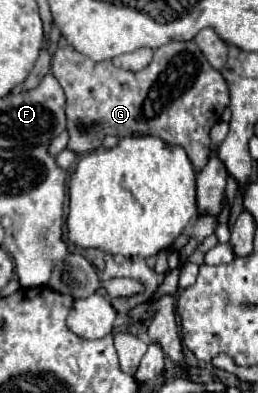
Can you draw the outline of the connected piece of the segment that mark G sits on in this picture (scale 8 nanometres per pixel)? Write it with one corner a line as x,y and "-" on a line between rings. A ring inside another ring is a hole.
172,41
158,47
152,63
136,73
118,69
112,61
94,63
66,45
52,55
52,75
66,93
70,135
66,149
82,155
100,149
106,135
120,139
152,135
164,143
182,147
196,173
206,167
212,155
210,129
220,121
220,115
230,101
224,77
212,69
206,57
202,57
202,51
194,41

